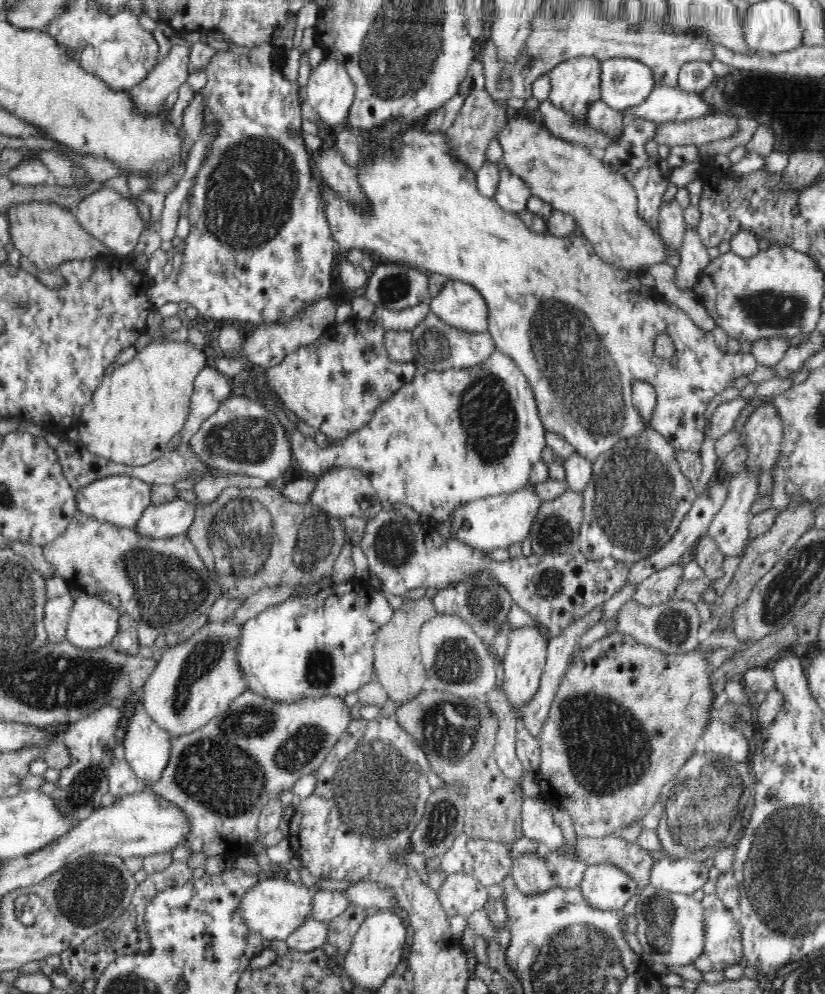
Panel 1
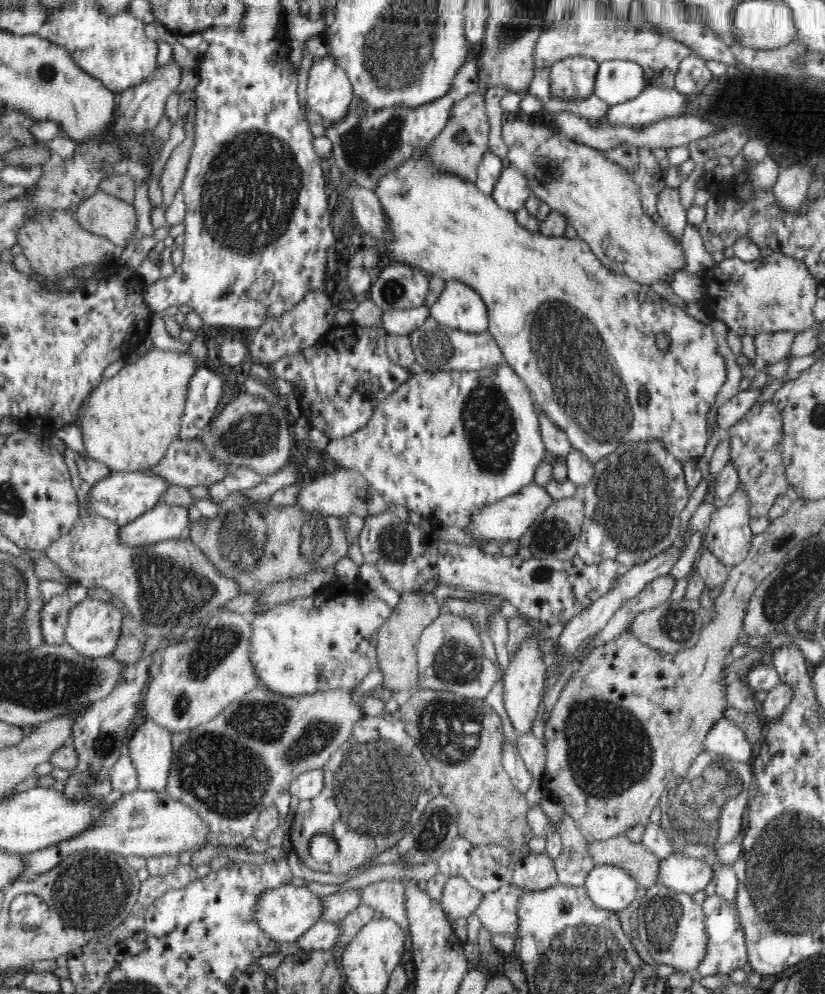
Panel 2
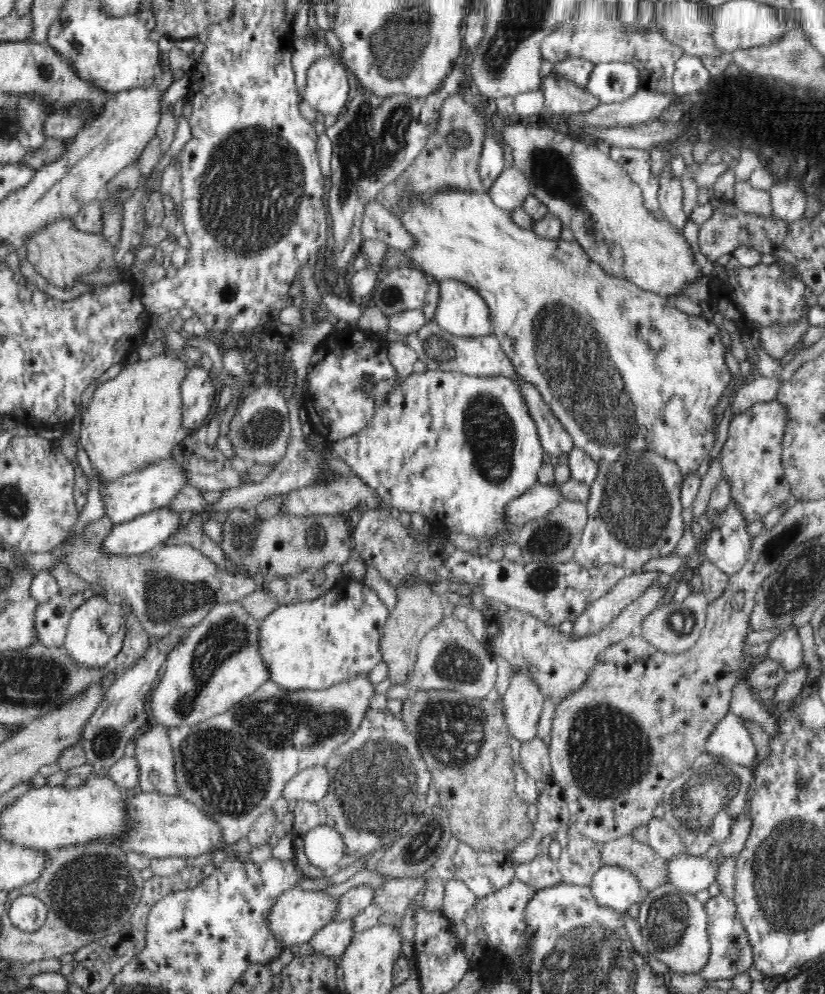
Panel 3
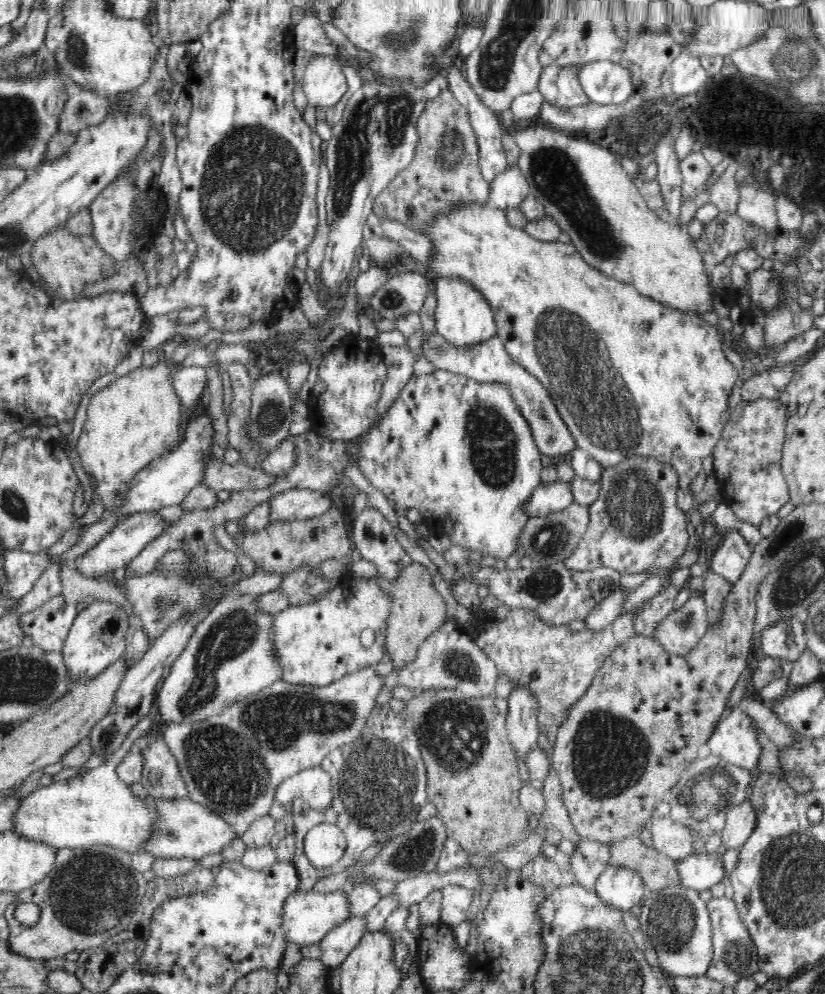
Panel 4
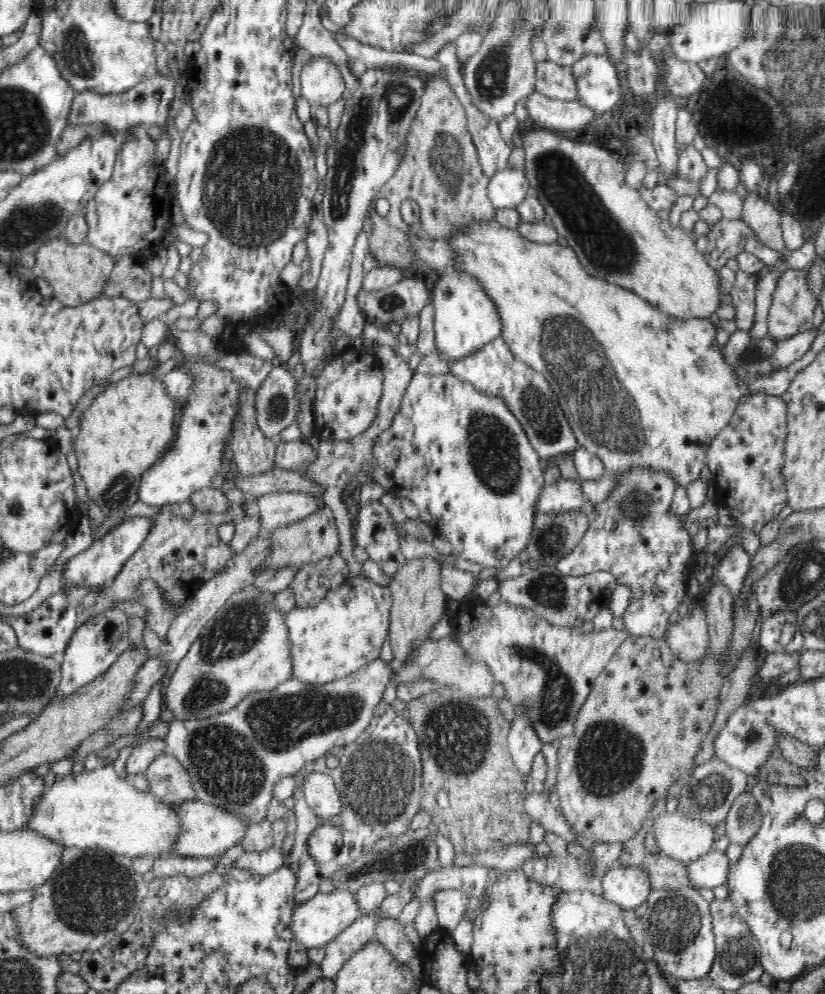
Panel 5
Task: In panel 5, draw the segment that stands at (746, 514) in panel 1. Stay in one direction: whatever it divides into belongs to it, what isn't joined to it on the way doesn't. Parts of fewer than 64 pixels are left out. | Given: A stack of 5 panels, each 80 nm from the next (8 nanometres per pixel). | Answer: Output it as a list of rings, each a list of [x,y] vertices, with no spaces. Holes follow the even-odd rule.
[[[732,545],[718,561],[714,577],[728,587],[734,595],[742,593],[744,578],[750,569],[751,555],[742,546]]]

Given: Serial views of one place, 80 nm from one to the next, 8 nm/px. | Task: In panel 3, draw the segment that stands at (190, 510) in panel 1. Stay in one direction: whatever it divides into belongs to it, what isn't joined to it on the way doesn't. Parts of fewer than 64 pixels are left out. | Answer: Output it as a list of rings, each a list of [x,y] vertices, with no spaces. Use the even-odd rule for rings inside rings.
[[[168,506],[115,524],[102,541],[101,551],[104,554],[132,556],[158,548],[169,536],[178,532],[179,519],[180,514]]]

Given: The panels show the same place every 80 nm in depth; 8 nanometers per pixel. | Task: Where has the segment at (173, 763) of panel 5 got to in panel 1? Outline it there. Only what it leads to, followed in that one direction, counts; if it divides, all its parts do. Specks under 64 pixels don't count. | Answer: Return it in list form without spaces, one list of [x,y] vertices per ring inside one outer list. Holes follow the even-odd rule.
[[[143,703],[135,706],[123,739],[125,759],[140,784],[158,782],[170,757],[171,736],[153,722]]]

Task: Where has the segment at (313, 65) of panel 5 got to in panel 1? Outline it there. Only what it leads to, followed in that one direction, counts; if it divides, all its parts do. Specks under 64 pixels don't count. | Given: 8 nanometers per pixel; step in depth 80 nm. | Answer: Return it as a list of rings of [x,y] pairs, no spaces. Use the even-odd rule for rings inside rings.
[[[325,58],[313,68],[305,90],[308,104],[326,124],[338,128],[346,122],[356,89],[337,60]]]

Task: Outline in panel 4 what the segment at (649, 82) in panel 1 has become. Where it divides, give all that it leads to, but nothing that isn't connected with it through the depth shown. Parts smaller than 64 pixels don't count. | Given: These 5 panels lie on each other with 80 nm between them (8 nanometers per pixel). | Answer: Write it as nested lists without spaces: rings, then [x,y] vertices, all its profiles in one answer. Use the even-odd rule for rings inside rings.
[[[584,63],[577,77],[590,103],[622,104],[634,94],[629,70],[618,64]]]

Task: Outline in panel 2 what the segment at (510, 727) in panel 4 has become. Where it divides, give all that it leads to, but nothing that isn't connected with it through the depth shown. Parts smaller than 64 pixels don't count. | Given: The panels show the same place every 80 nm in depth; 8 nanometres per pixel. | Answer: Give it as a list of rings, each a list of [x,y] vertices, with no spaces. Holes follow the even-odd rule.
[[[526,638],[521,648],[510,656],[509,665],[503,678],[503,703],[514,730],[519,734],[528,734],[532,730],[532,722],[536,720],[538,706],[542,702],[546,690],[544,653],[533,638]]]

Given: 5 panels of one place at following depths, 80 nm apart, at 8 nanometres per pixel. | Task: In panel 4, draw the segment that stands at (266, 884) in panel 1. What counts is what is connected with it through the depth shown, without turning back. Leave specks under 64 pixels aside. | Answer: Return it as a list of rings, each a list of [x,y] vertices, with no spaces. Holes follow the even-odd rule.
[[[296,890],[290,897],[286,898],[283,907],[283,924],[281,930],[288,942],[301,946],[318,944],[324,936],[330,933],[335,927],[341,926],[351,917],[348,894],[343,891],[319,894],[316,891]]]

